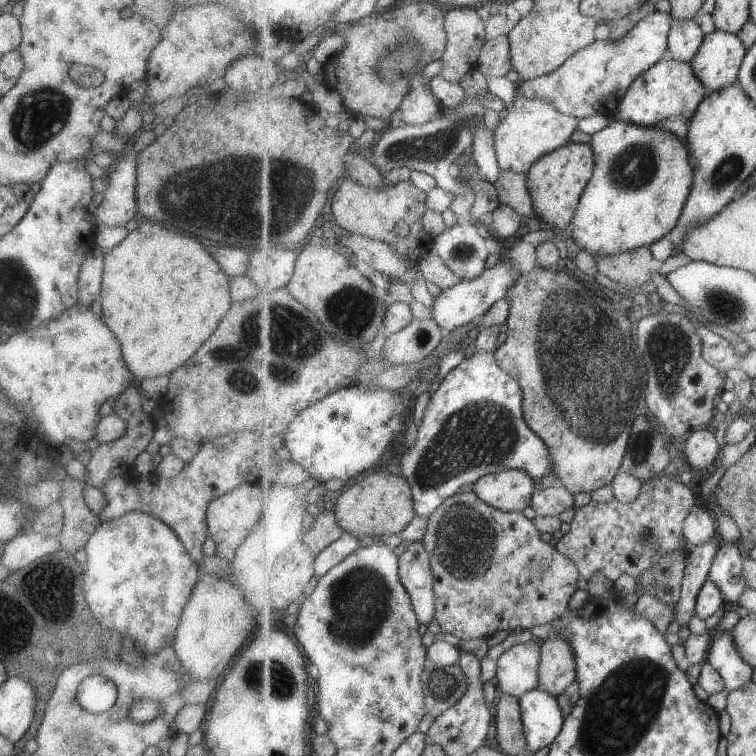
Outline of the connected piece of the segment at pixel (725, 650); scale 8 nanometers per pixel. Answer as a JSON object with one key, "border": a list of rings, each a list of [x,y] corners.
{"border":[[[734,628],[723,633],[714,633],[713,646],[708,660],[720,671],[731,693],[742,685],[752,682],[755,668],[747,663],[735,643]]]}

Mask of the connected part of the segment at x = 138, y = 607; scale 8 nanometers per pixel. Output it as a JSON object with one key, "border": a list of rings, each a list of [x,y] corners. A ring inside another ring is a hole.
{"border":[[[134,511],[131,513],[123,514],[121,517],[104,521],[98,527],[98,530],[94,531],[94,534],[90,537],[90,540],[85,544],[84,550],[87,554],[87,562],[84,566],[84,590],[86,590],[86,602],[90,604],[96,620],[105,626],[107,629],[113,630],[115,633],[128,635],[134,644],[138,643],[139,647],[144,653],[157,653],[158,649],[161,649],[166,643],[173,644],[173,640],[176,634],[176,629],[180,620],[182,607],[185,606],[190,593],[193,591],[194,585],[198,582],[201,575],[200,568],[195,560],[187,553],[184,543],[178,538],[178,535],[161,519],[155,517],[150,513],[141,513],[140,511]]]}

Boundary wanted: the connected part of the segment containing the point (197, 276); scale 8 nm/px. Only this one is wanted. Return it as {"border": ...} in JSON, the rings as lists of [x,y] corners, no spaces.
{"border":[[[144,220],[118,246],[105,253],[101,318],[120,341],[125,363],[135,378],[143,381],[169,375],[210,338],[230,310],[232,300],[228,288],[229,276],[198,240],[167,230],[158,221]]]}

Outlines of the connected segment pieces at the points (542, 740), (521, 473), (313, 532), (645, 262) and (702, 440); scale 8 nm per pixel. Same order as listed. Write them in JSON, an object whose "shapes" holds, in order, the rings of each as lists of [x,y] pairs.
{"shapes":[[[[540,687],[521,696],[521,703],[529,748],[536,754],[557,740],[567,718],[557,696]]],[[[522,469],[490,473],[475,483],[474,490],[493,507],[511,513],[522,513],[533,502],[537,484],[532,475]]],[[[336,506],[331,510],[321,507],[321,512],[315,518],[311,529],[306,530],[305,536],[301,539],[319,555],[333,542],[341,539],[347,530],[339,523]]],[[[643,246],[621,255],[598,255],[595,258],[600,272],[631,289],[652,281],[655,254],[651,246]]],[[[708,428],[693,431],[685,440],[683,448],[689,464],[698,470],[712,466],[718,457],[722,457],[720,452],[724,449],[716,434]]]]}

